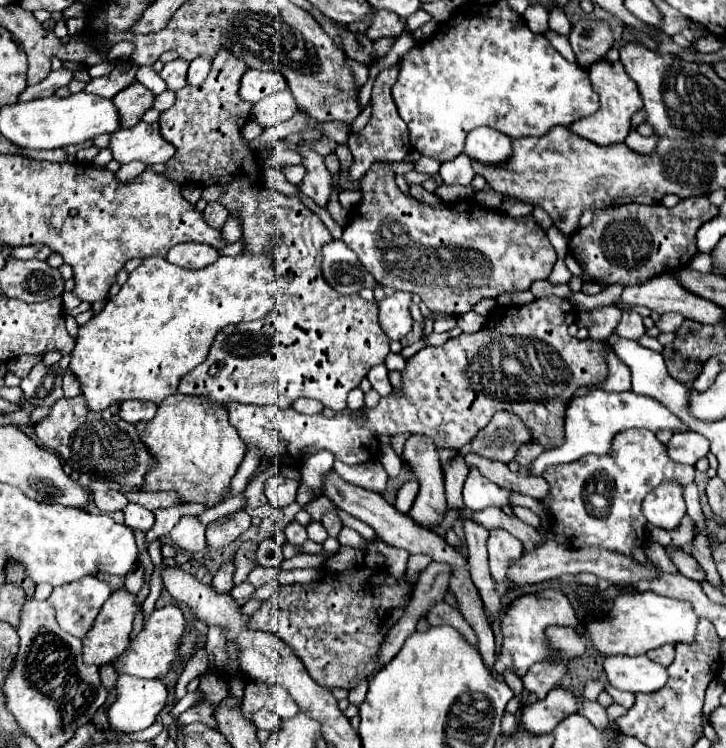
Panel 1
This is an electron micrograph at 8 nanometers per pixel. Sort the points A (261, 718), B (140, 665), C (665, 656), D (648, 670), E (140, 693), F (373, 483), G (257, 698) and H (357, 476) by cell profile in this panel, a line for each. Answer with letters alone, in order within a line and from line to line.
A
B
C
D
E
F H
G

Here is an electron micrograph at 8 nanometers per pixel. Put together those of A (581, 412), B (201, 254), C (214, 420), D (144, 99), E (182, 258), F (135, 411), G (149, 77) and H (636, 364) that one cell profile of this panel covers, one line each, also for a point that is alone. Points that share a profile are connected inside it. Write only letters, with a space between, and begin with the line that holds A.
A
B E
C
D
F
G
H

